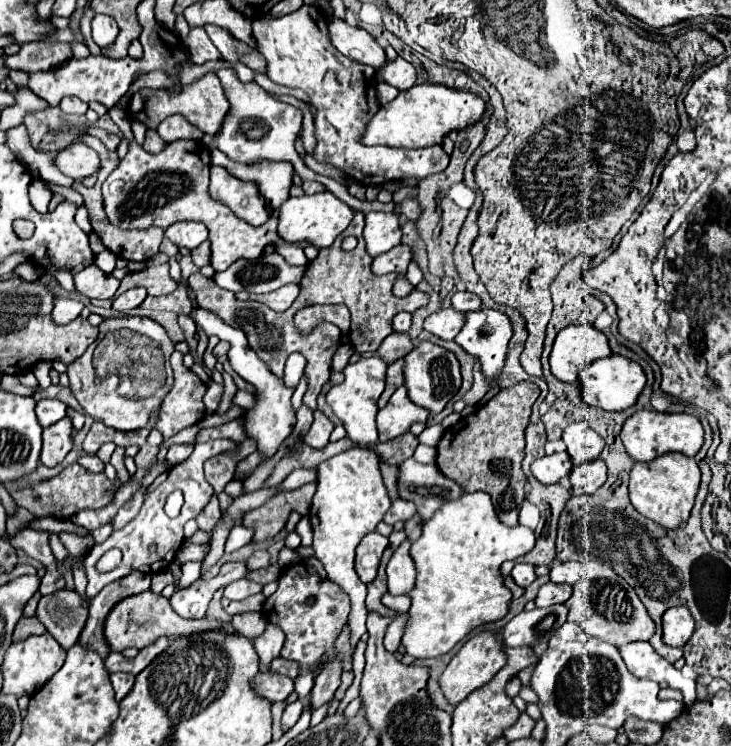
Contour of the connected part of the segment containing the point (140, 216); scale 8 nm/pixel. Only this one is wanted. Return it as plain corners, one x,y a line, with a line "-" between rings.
135,141
129,145
129,153
119,161
117,169
103,183
103,199
107,219
125,229
147,229
151,225
169,227
169,223
191,219
201,221
209,229
211,239
211,265
215,271
225,271
233,259
257,259
267,245
287,243
277,233
277,217
253,227
239,219
225,203
209,195
209,167
211,153
207,147
195,141
173,141
161,153
151,155

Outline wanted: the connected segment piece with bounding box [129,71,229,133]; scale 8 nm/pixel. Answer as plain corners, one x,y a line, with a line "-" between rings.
209,71
207,75
203,75
201,79
189,83
189,85
183,85
179,83
179,91
169,91
169,89
139,89
137,93
133,93
131,97
131,103
129,103
129,109
131,109
131,115
141,121
143,125
147,125
149,129
155,129
165,117
169,115
183,115
189,123
193,123
195,127
199,127
203,133
217,133
219,125
223,123
223,111
229,109
229,105
225,103
225,95
221,91
221,83
215,75
215,71

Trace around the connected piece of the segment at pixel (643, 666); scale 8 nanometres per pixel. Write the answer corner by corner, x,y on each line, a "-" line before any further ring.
635,641
627,643
619,649
621,657
627,665
627,669
635,677
651,679
657,683
669,683
671,689
677,689
683,693
683,703
689,705
695,701
695,679
685,677
673,663
669,663
665,657
661,657
649,641

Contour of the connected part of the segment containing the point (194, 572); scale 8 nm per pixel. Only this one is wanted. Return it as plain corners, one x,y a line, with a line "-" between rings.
185,563
183,565
183,577
179,581
179,589
189,587
193,581
197,581
199,573
201,573
201,563

